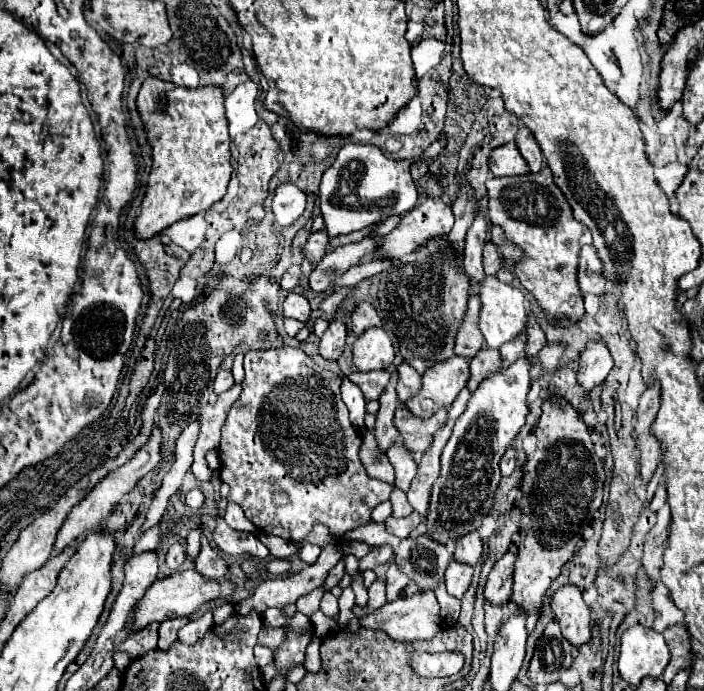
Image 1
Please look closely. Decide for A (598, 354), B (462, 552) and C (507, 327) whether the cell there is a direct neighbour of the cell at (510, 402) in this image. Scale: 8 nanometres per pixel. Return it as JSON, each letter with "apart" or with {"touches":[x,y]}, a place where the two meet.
{"A":"apart","B":{"touches":[465,535]},"C":"apart"}

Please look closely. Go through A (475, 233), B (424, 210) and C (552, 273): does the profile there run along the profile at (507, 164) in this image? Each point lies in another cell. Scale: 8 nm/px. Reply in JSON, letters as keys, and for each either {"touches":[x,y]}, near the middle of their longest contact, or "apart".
{"A":"apart","B":"apart","C":{"touches":[511,175]}}

